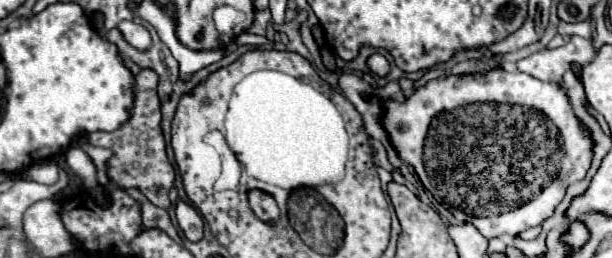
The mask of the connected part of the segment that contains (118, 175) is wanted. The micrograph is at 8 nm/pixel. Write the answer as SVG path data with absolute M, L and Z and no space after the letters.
M141 70L135 76L131 118L113 132L89 134L89 144L113 150L113 156L107 162L107 176L115 186L137 188L149 198L151 204L159 208L169 208L169 190L175 180L175 170L167 160L165 140L159 124L161 124L161 112L157 96L157 76L153 76L153 72L149 70Z

